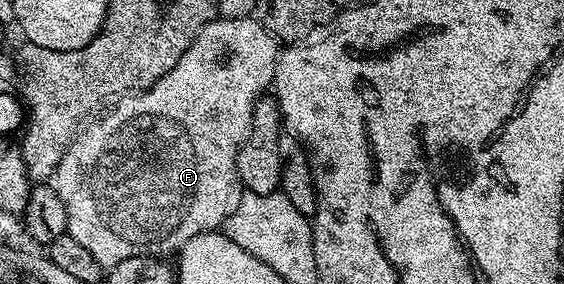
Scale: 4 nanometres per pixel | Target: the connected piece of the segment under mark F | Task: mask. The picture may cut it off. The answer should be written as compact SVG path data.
M218 16L197 33L191 48L187 48L187 52L183 52L183 56L179 56L175 68L168 70L154 86L124 95L116 103L118 106L114 110L107 111L98 122L90 121L78 133L73 143L65 150L61 163L57 165L55 185L59 192L59 200L63 200L63 208L67 208L68 234L75 240L79 240L79 244L83 244L83 248L87 248L87 252L91 252L91 256L95 256L95 260L99 260L102 268L110 268L128 257L165 256L168 250L180 251L181 247L187 244L187 240L200 234L212 234L224 227L231 212L235 212L235 208L239 208L243 187L241 177L237 174L237 157L249 134L255 104L272 87L278 53L278 39L261 27L256 17L225 19Z

